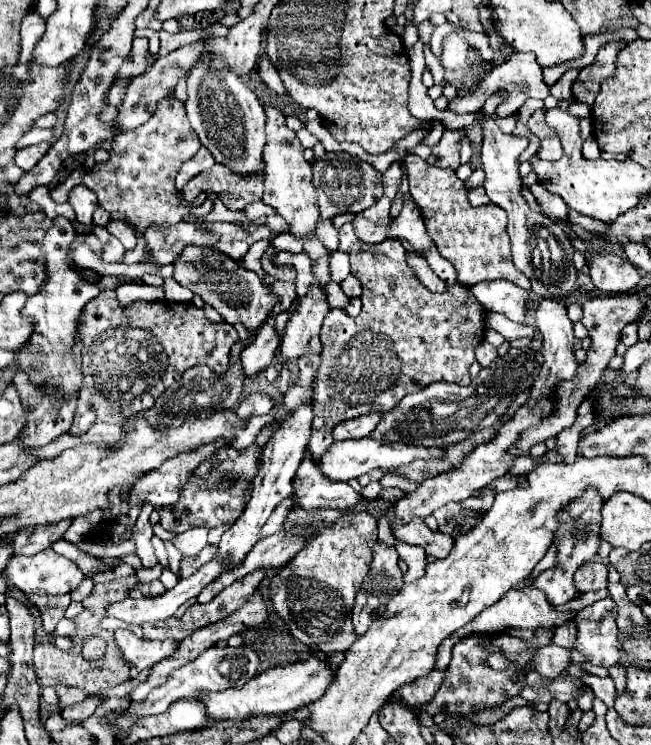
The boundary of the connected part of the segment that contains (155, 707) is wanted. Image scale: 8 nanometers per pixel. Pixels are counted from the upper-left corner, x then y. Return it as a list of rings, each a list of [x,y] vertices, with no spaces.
[[[210,647],[204,653],[200,653],[194,661],[180,667],[180,671],[174,671],[170,675],[170,679],[162,687],[154,689],[144,703],[130,705],[126,709],[126,715],[122,719],[118,719],[118,725],[128,729],[128,727],[132,727],[136,717],[164,713],[176,699],[190,699],[200,689],[202,691],[224,691],[228,687],[242,687],[248,679],[252,679],[252,675],[256,675],[256,669],[258,669],[258,657],[250,647],[224,647],[224,649]]]

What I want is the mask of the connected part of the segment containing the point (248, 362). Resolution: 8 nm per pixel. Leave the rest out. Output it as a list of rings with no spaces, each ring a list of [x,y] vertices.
[[[266,323],[256,333],[254,341],[250,345],[246,345],[240,353],[244,375],[254,377],[262,369],[266,369],[276,357],[276,347],[278,347],[278,333],[274,331],[274,327],[270,323]]]

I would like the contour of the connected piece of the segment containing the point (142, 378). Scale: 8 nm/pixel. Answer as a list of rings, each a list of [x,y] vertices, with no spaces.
[[[102,291],[98,297],[88,301],[80,317],[80,341],[82,341],[82,373],[84,387],[78,395],[78,409],[70,435],[82,435],[94,423],[116,423],[124,421],[138,411],[150,409],[154,401],[176,381],[182,373],[194,365],[208,365],[214,373],[222,375],[230,363],[230,347],[236,343],[236,329],[224,321],[214,323],[192,303],[170,303],[170,301],[134,301],[130,307],[122,307],[116,299],[116,291]]]

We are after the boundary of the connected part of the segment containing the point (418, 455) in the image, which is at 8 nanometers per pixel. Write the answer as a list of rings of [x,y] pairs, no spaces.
[[[372,437],[364,439],[348,439],[348,441],[334,441],[328,451],[320,457],[318,469],[332,481],[350,481],[354,477],[360,477],[368,473],[370,469],[384,469],[384,467],[400,467],[404,463],[410,463],[414,459],[432,459],[438,457],[438,447],[414,447],[404,443],[388,443],[388,441],[376,441]]]

